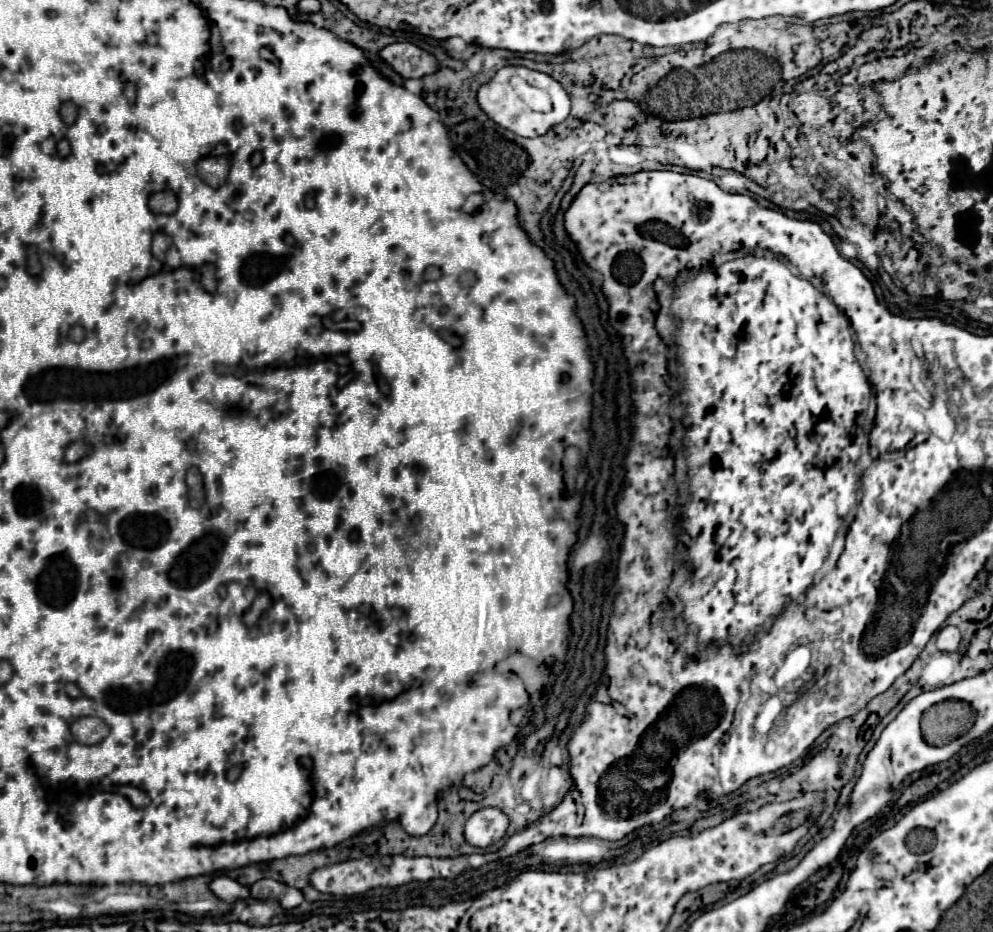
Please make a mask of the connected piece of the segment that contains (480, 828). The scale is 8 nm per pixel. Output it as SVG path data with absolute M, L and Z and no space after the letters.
M495 807L475 811L465 823L465 839L473 847L487 847L499 841L507 829L507 815Z

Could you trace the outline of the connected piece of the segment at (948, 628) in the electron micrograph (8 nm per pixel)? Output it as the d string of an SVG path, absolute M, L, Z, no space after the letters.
M945 625L939 633L937 633L937 649L941 651L955 651L957 645L961 641L961 635L959 635L959 629L955 625Z

